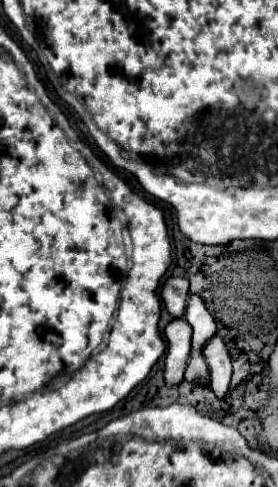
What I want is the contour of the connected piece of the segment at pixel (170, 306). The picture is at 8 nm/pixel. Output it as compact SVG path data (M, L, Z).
M177 276L167 278L163 288L161 288L161 298L163 298L165 308L169 310L169 314L179 318L185 310L187 298L189 298L189 280L187 278L177 278Z

